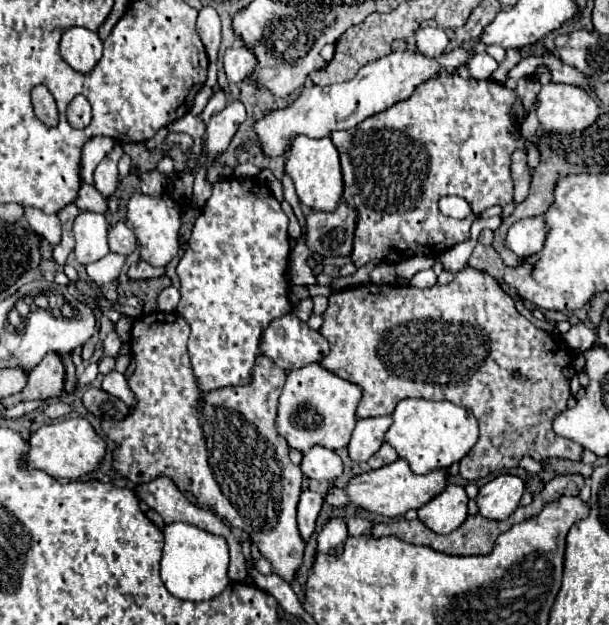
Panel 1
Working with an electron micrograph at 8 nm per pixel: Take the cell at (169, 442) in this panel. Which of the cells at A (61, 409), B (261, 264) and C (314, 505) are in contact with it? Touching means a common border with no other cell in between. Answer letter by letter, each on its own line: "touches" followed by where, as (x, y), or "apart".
A: apart
B: touches (192, 366)
C: touches (296, 519)

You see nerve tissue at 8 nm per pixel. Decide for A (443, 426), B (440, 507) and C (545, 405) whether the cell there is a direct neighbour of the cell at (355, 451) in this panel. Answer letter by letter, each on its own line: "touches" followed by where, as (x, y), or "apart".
A: touches (388, 428)
B: apart
C: touches (374, 416)

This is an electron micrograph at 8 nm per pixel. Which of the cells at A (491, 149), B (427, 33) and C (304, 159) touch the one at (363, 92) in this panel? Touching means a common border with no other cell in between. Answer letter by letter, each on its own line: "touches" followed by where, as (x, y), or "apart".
A: touches (396, 102)
B: touches (428, 56)
C: touches (307, 136)

